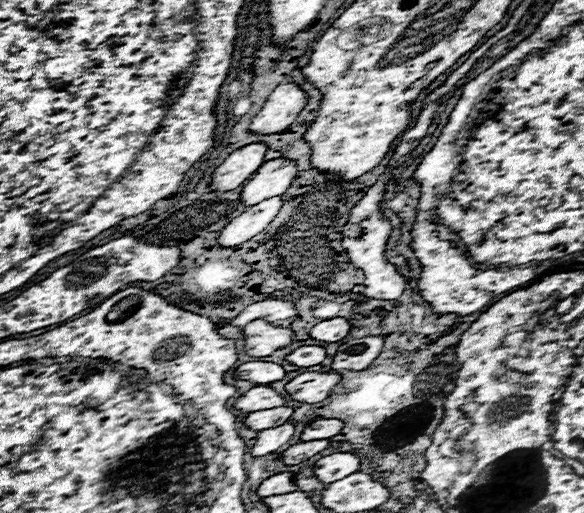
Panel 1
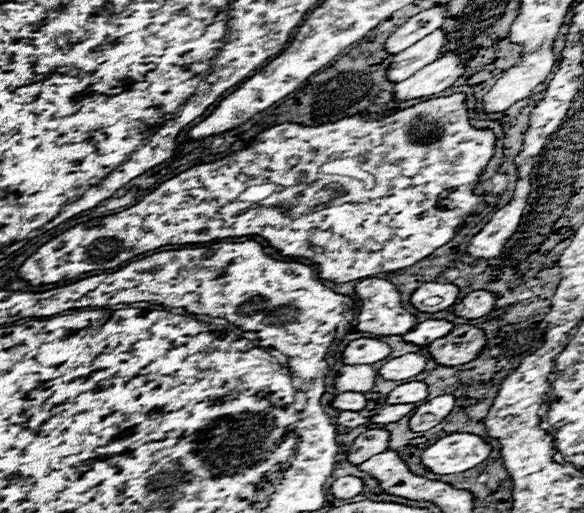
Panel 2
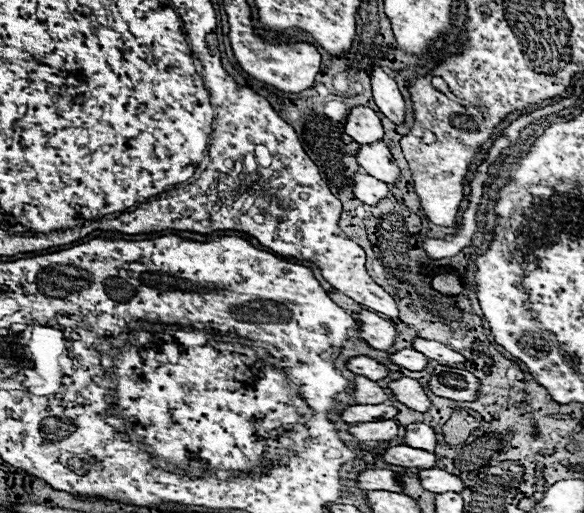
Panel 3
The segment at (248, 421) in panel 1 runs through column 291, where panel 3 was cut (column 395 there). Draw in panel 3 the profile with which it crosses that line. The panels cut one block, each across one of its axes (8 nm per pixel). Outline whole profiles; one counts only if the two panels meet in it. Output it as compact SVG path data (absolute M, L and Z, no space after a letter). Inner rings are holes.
M356 404L356 406L348 406L342 412L342 420L348 424L356 424L356 422L372 422L372 420L394 420L398 414L398 410L394 406L388 404Z

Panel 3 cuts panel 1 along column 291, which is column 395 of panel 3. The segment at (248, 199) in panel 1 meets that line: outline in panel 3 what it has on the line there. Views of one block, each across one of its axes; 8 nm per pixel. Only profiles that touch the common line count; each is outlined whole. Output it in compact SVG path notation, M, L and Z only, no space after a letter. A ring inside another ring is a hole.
M384 142L362 144L356 160L366 174L370 174L386 184L396 184L400 178L400 168L396 166L396 160L392 158L392 154Z

